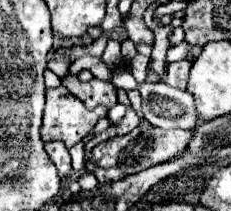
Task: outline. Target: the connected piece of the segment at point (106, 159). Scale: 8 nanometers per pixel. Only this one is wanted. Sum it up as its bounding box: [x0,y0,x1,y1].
[90,128,138,168]

